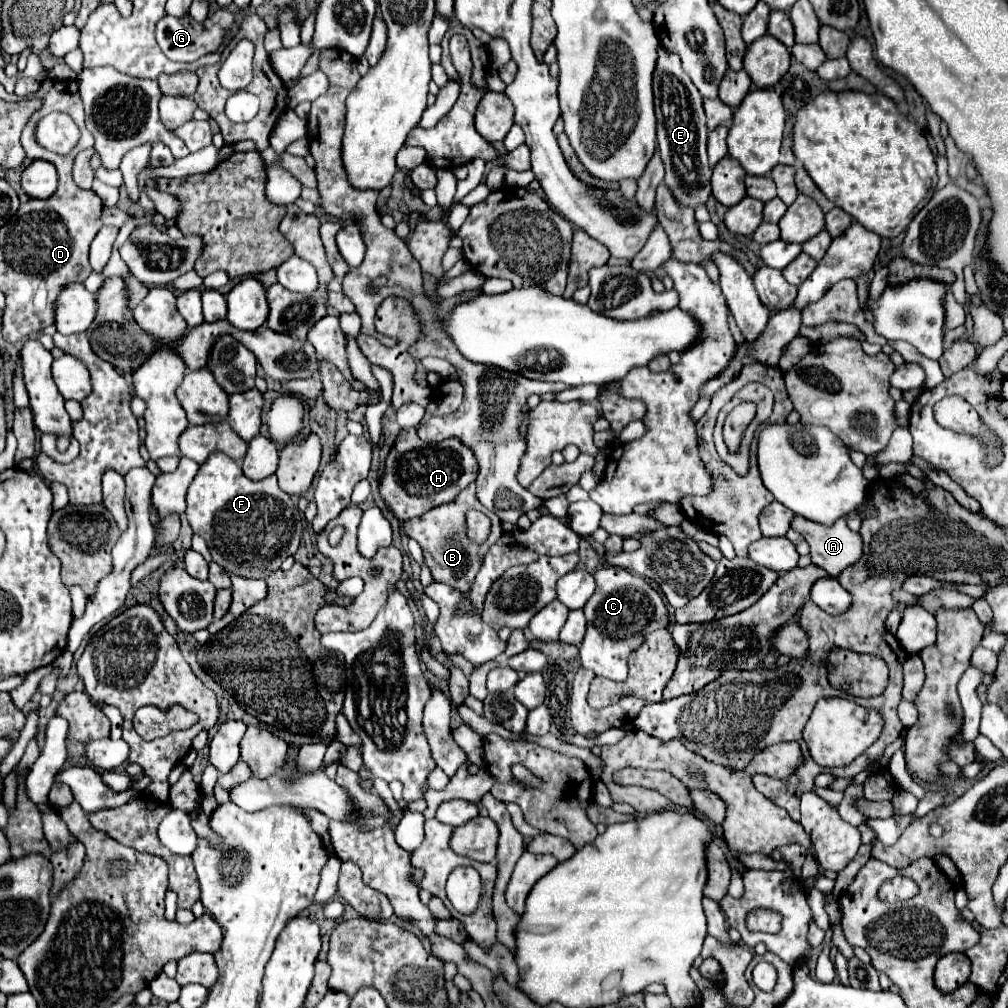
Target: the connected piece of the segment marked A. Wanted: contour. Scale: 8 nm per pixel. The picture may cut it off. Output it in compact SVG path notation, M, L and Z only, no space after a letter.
M793 516L791 528L795 528L795 532L799 532L811 546L811 562L833 578L849 564L855 564L863 552L861 536L849 530L843 518L833 526L823 526L803 516Z

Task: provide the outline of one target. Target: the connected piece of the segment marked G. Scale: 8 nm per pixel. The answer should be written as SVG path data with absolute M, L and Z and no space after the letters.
M217 10L213 16L209 16L205 22L195 22L191 16L175 18L175 16L163 16L157 22L157 42L163 50L163 54L169 60L175 62L193 62L205 54L215 52L221 44L229 28L233 26L233 14L227 10Z

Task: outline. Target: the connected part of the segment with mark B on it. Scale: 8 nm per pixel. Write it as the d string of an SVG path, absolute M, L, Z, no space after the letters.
M469 484L465 490L461 490L461 494L453 502L443 504L443 506L435 506L423 516L407 520L403 526L407 536L421 544L423 554L425 554L425 564L429 566L433 578L439 582L445 582L457 590L463 590L463 592L473 586L473 580L475 580L475 574L479 572L483 556L487 554L489 546L493 542L497 542L497 538L503 534L501 520L491 510L485 510L485 514L491 518L491 538L489 538L489 542L483 542L483 544L471 542L467 538L467 526L465 526L465 514L469 510L483 512L483 504L475 496L475 484Z

